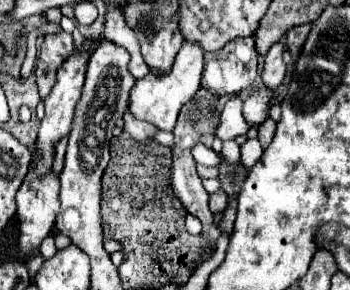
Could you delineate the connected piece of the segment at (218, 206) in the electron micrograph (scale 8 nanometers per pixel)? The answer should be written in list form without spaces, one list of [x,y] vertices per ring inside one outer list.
[[[218,190],[209,197],[209,208],[212,212],[220,212],[227,206],[227,195],[222,191]]]

